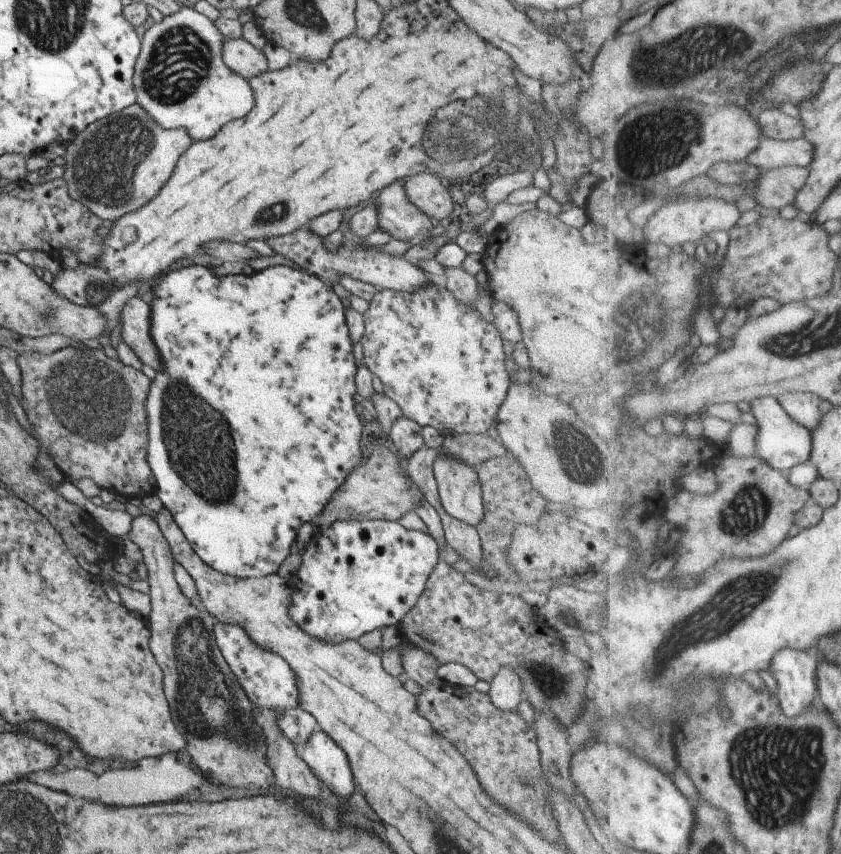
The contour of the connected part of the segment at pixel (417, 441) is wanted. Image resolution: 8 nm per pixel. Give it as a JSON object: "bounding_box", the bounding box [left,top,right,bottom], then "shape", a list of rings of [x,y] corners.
{"bounding_box":[388,415,422,457],"shape":[[[401,415],[390,426],[388,436],[400,457],[410,457],[422,445],[422,426]]]}

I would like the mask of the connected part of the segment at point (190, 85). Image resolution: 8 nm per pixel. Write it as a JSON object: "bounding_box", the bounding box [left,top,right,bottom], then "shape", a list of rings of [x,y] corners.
{"bounding_box":[132,2,255,140],"shape":[[[182,2],[181,7],[179,7],[177,12],[162,17],[160,22],[153,23],[152,26],[145,30],[143,36],[141,36],[140,51],[134,62],[132,72],[132,85],[136,96],[135,103],[141,106],[146,114],[149,115],[162,129],[182,128],[192,140],[205,140],[205,138],[211,138],[211,136],[215,136],[215,132],[217,132],[227,120],[245,116],[245,114],[253,108],[253,104],[255,104],[255,100],[253,100],[253,91],[249,86],[248,79],[244,79],[242,76],[235,74],[225,66],[225,63],[222,61],[221,52],[223,42],[224,38],[217,28],[215,28],[213,22],[209,21],[204,15],[197,13],[193,7],[185,7],[185,3]]]}

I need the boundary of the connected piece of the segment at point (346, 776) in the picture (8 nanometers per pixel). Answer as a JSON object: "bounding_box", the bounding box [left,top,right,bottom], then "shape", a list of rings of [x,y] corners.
{"bounding_box":[299,729,353,798],"shape":[[[321,729],[312,732],[301,747],[299,756],[316,774],[318,781],[327,785],[335,798],[349,798],[353,778],[343,750],[337,748]]]}

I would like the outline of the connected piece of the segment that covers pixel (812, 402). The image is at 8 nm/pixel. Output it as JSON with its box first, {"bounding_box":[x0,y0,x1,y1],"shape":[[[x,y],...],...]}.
{"bounding_box":[779,392,822,432],"shape":[[[790,392],[779,397],[781,406],[811,432],[816,429],[822,416],[820,396],[806,392]]]}

